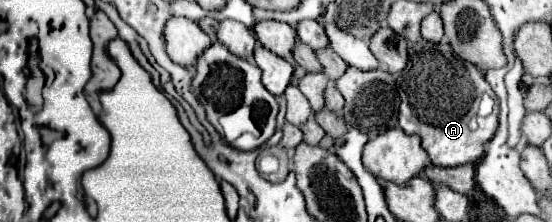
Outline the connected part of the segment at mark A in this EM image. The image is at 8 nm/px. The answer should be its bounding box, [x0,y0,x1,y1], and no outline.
[397,40,499,168]

